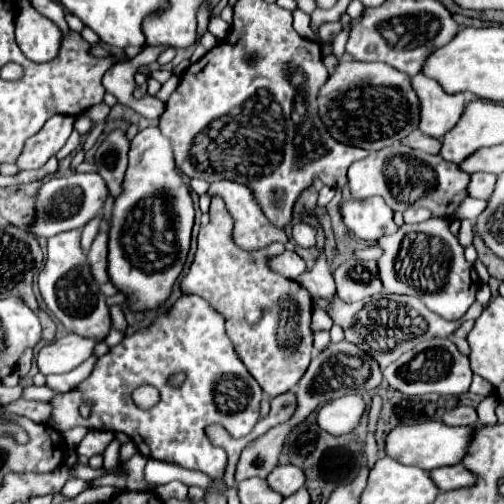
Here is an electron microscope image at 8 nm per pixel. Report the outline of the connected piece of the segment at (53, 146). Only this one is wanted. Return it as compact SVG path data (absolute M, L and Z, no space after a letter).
M71 116L49 118L49 122L45 122L45 126L25 142L23 152L15 160L17 168L19 170L41 168L67 142L71 130L73 130Z

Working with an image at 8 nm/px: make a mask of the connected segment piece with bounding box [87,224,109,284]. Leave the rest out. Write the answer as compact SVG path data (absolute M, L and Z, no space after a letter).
M103 224L101 232L97 234L97 238L91 244L91 250L87 254L89 266L91 266L91 274L95 278L97 284L105 284L107 278L107 270L105 270L105 262L107 262L107 250L105 250L105 238L107 238L107 224Z

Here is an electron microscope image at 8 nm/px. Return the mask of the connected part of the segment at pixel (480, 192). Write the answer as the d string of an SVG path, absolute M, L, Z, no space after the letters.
M477 172L471 176L471 182L469 182L469 196L471 198L483 198L483 200L489 200L493 190L495 190L495 184L497 184L497 176L495 174L483 174L483 172Z

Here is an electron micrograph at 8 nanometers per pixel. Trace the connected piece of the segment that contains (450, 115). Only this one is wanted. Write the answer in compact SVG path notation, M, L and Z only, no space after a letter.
M415 74L411 78L411 86L421 106L419 130L431 138L443 138L443 134L457 124L461 106L465 106L465 96L445 94L437 82L423 74Z

